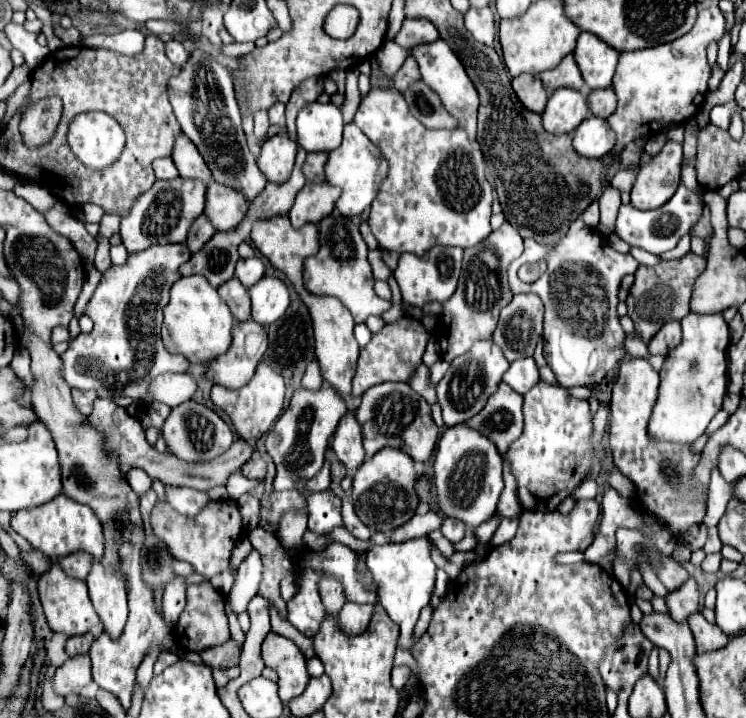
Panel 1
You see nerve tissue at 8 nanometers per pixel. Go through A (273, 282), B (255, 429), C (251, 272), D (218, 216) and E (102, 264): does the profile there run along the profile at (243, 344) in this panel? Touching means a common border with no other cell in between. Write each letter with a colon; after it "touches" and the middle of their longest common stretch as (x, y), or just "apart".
A: touches (258, 322)
B: touches (244, 384)
C: apart
D: apart
E: apart

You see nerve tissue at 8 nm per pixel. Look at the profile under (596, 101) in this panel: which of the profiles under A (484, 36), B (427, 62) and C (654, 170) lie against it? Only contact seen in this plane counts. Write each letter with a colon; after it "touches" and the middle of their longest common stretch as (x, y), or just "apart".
A: apart
B: apart
C: apart

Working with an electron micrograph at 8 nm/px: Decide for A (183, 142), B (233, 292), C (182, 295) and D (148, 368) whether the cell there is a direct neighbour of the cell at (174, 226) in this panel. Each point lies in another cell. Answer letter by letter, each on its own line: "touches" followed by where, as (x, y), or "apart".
A: touches (192, 179)
B: apart
C: apart
D: touches (157, 244)

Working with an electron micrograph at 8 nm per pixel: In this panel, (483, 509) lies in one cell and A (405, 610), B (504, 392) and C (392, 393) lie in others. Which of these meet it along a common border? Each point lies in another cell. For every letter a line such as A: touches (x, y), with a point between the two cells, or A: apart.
A: apart
B: touches (484, 436)
C: touches (434, 449)

